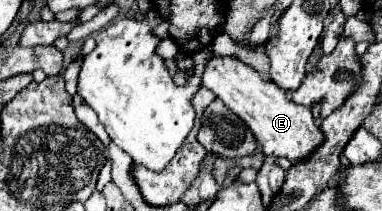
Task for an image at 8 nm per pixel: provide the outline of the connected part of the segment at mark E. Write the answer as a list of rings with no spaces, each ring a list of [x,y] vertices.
[[[213,57],[203,71],[201,83],[249,125],[267,157],[287,157],[291,163],[301,163],[323,143],[323,131],[307,107],[289,101],[283,89],[261,79],[253,67],[235,57]]]

